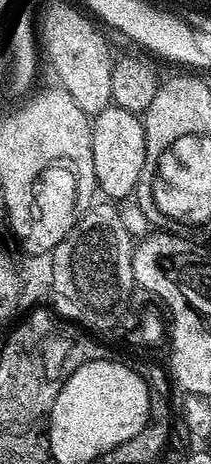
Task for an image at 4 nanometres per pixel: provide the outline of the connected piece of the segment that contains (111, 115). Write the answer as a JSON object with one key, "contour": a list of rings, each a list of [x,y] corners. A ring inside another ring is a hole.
{"contour":[[[110,104],[109,108],[92,118],[91,124],[93,127],[91,151],[98,190],[102,194],[105,192],[109,196],[106,198],[109,199],[132,198],[145,162],[145,126],[142,118],[136,113]]]}

